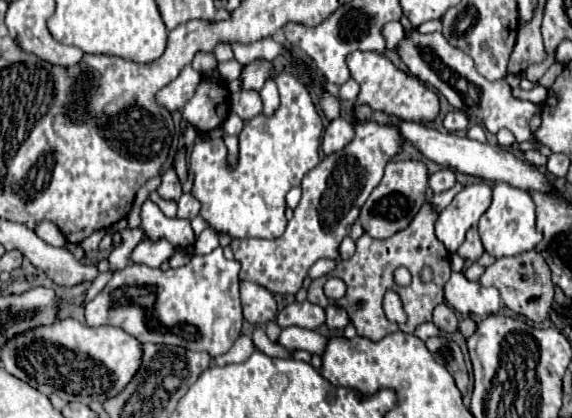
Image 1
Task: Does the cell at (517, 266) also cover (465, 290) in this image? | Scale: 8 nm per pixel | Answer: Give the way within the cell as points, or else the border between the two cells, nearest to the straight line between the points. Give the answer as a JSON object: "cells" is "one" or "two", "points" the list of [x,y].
{"cells":"two","points":[[479,280],[479,283],[481,283],[483,287],[496,287],[499,290],[503,309]]}

